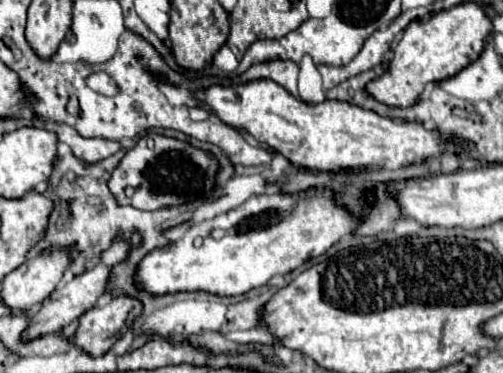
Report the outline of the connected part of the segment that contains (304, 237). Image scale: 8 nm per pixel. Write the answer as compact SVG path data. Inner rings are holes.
M306 191L306 193L278 193L256 195L242 203L238 209L222 213L212 221L202 221L188 229L188 233L166 247L150 251L134 271L134 287L152 295L166 295L178 291L206 291L220 297L236 297L250 289L266 285L274 275L286 275L298 269L304 261L324 255L334 243L356 229L356 219L348 209L338 207L332 199L332 191Z

